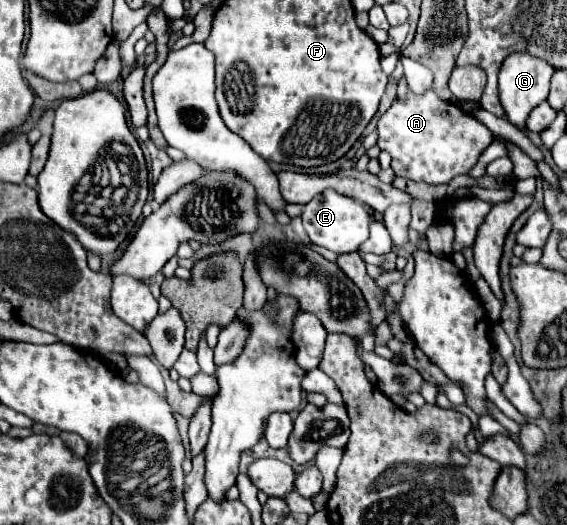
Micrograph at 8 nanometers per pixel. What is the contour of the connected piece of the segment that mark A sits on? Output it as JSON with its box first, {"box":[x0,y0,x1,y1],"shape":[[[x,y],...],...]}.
{"box":[377,91,493,185],"shape":[[[427,91],[427,95],[407,95],[407,99],[395,99],[393,105],[389,107],[387,113],[381,115],[377,123],[377,145],[391,155],[391,169],[395,171],[397,177],[405,177],[411,181],[423,181],[429,185],[439,185],[439,183],[449,183],[453,177],[469,173],[473,165],[477,163],[479,155],[491,145],[493,133],[477,121],[471,113],[461,109],[457,103],[443,101],[439,99],[433,91]]]}

